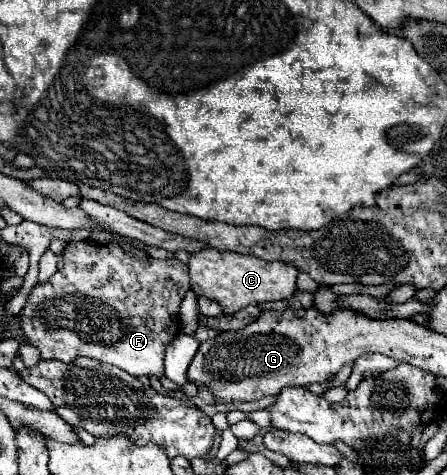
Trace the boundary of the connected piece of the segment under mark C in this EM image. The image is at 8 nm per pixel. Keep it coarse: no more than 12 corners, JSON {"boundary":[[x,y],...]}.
{"boundary":[[204,249],[188,269],[194,293],[234,315],[288,299],[298,269]]}

